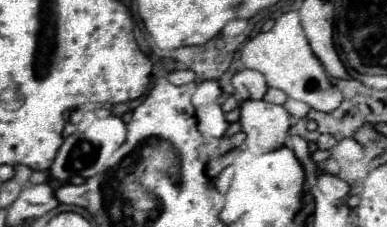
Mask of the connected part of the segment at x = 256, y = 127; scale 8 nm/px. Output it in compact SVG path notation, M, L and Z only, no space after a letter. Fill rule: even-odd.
M244 101L240 105L242 131L248 133L250 145L260 145L260 151L280 149L290 129L290 115L282 105L268 101Z

